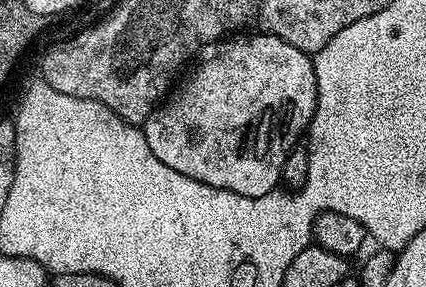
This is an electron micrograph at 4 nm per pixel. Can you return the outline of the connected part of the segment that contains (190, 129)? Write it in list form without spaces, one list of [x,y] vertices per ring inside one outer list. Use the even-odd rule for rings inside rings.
[[[246,33],[241,37],[223,37],[203,47],[193,67],[194,72],[187,77],[186,84],[179,86],[168,101],[155,107],[141,124],[148,149],[152,149],[168,169],[176,169],[176,173],[184,173],[184,177],[192,177],[192,181],[204,181],[204,185],[253,199],[271,194],[277,188],[274,186],[279,186],[284,161],[296,143],[294,138],[298,131],[305,132],[309,128],[314,110],[318,108],[313,58],[275,35]]]

